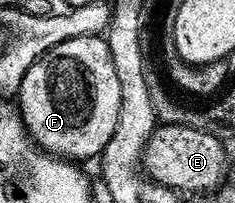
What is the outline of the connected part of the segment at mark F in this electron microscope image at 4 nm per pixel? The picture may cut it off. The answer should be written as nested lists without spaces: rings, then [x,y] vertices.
[[[96,35],[52,46],[24,74],[16,99],[22,125],[39,148],[74,162],[97,157],[112,138],[120,114],[120,78],[116,78],[109,43]]]

